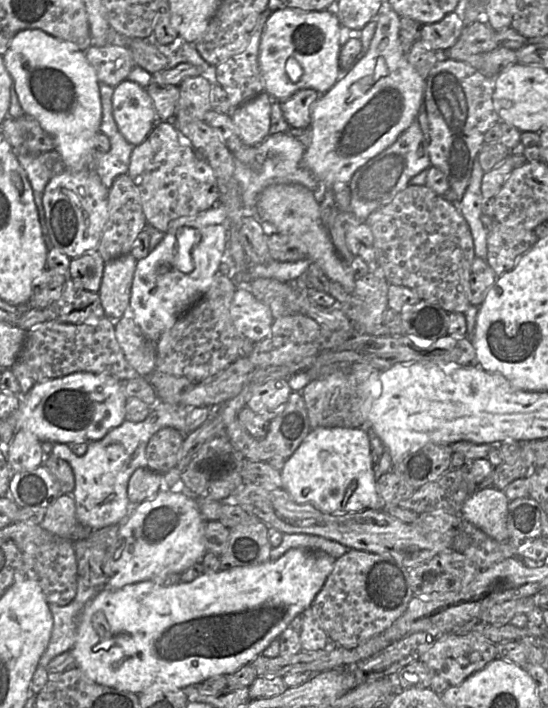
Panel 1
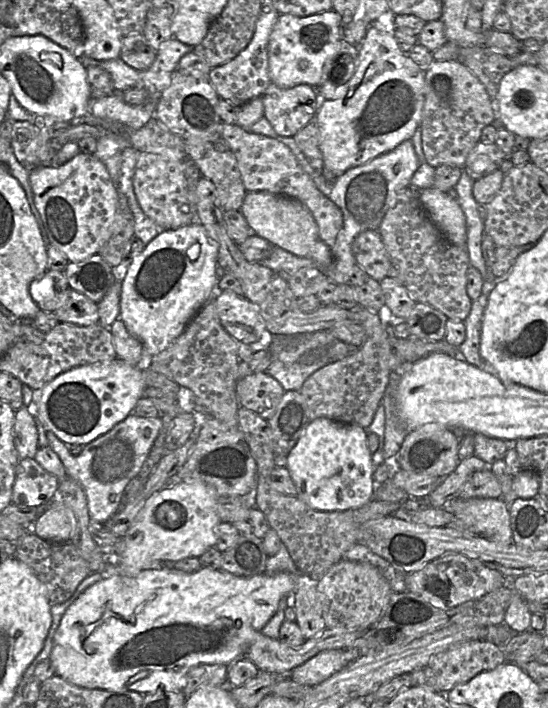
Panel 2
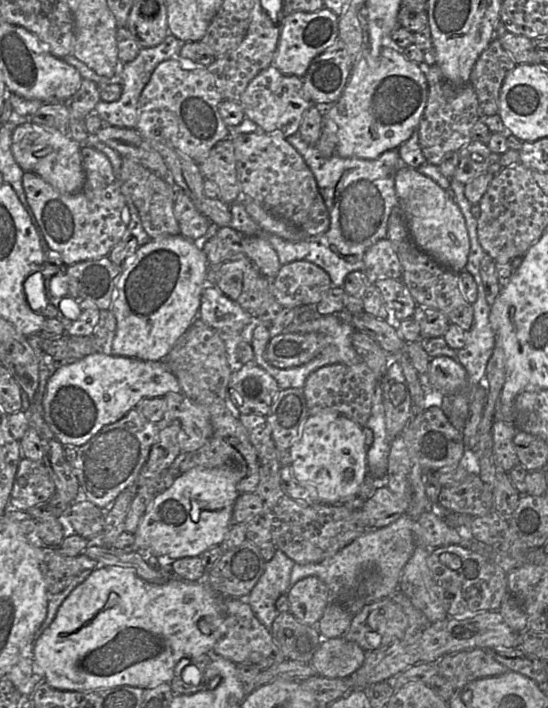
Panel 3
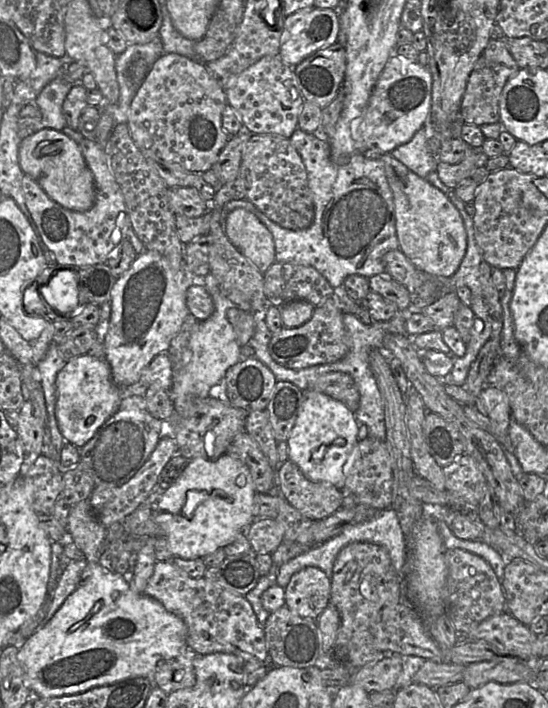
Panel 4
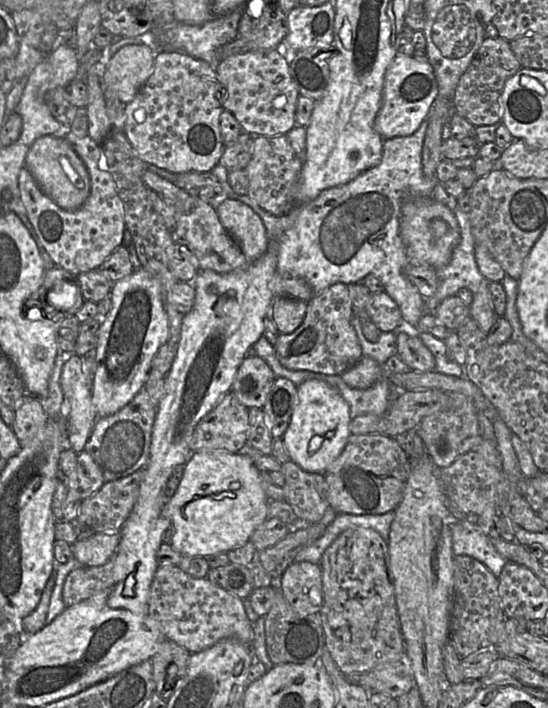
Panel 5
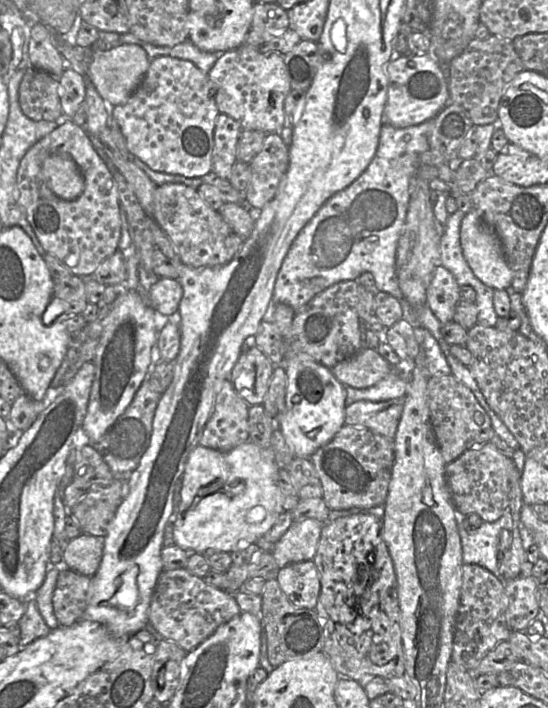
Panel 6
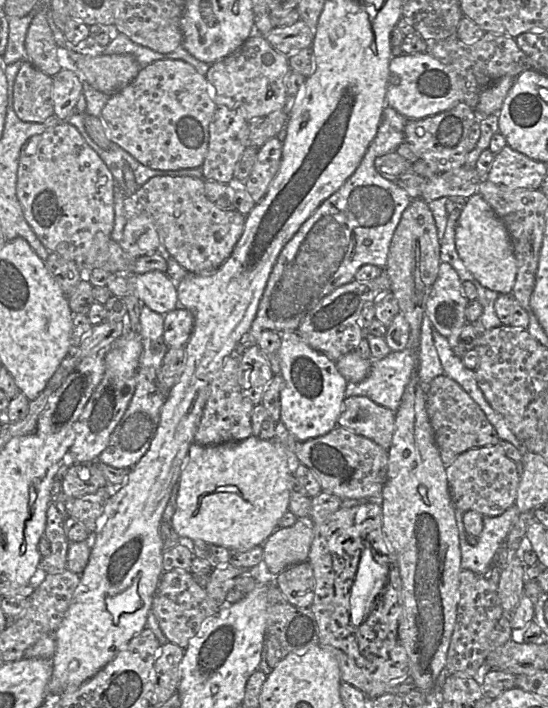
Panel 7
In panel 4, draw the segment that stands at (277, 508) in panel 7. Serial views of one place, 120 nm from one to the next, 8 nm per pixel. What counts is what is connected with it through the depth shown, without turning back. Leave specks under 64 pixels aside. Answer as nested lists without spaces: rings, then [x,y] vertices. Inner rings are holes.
[[[223,454],[215,460],[191,459],[175,483],[164,491],[152,511],[153,520],[164,533],[167,546],[173,557],[183,559],[203,558],[217,549],[223,549],[237,536],[246,532],[255,520],[253,515],[256,490],[247,465],[239,458]]]

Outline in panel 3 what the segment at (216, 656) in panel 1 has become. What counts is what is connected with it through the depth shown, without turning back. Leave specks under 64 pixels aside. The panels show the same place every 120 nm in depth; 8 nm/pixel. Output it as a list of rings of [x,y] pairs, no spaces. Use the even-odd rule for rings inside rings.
[[[98,566],[92,570],[91,574],[85,581],[74,588],[74,590],[65,598],[51,624],[34,641],[33,660],[41,669],[43,681],[52,688],[63,691],[88,692],[125,685],[148,689],[154,688],[162,683],[170,683],[175,675],[175,667],[182,658],[189,659],[201,655],[213,654],[213,648],[216,642],[225,633],[227,598],[228,597],[215,591],[205,579],[201,581],[186,581],[177,577],[172,577],[163,583],[149,583],[140,578],[133,569],[125,569],[115,566]]]

